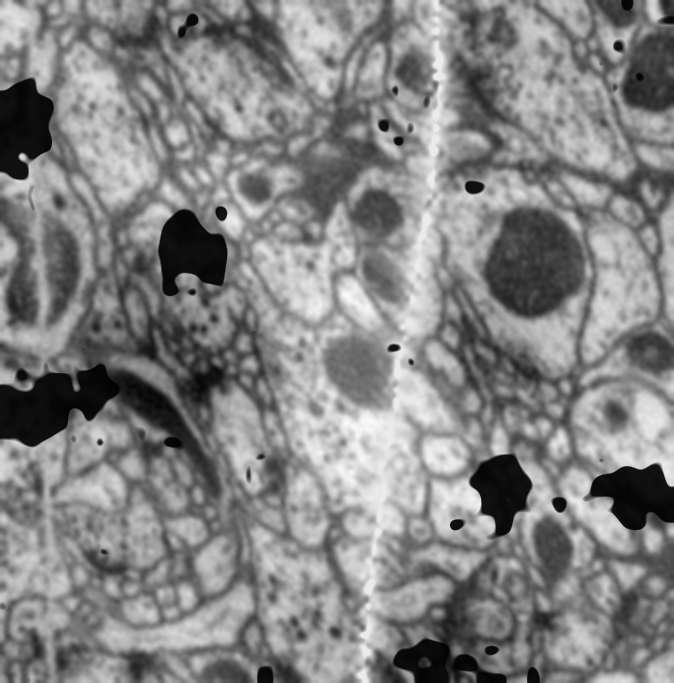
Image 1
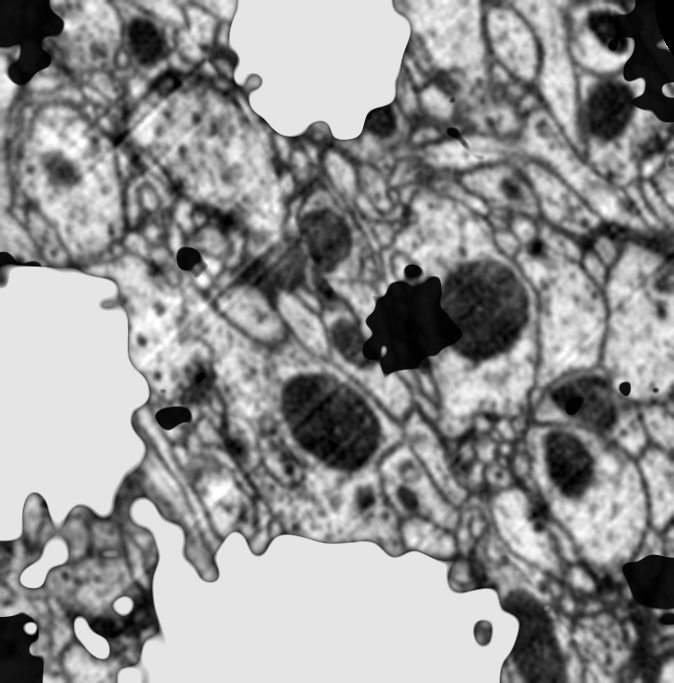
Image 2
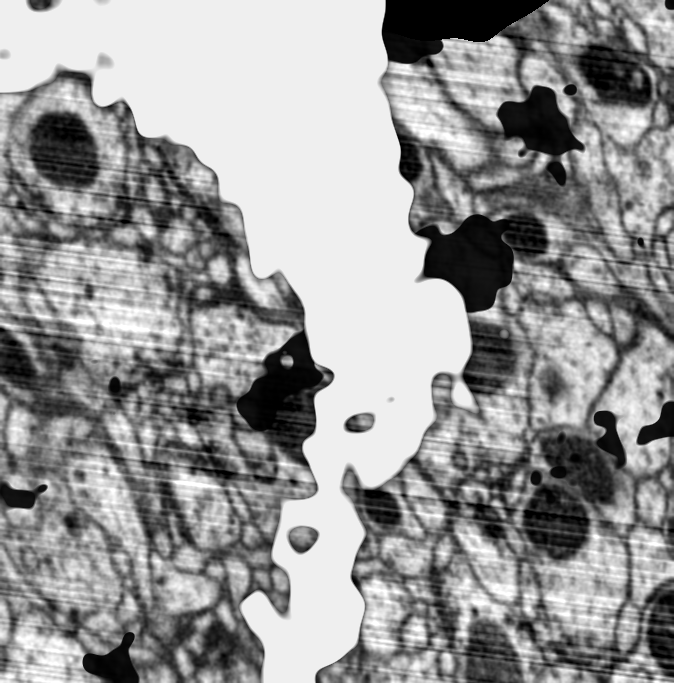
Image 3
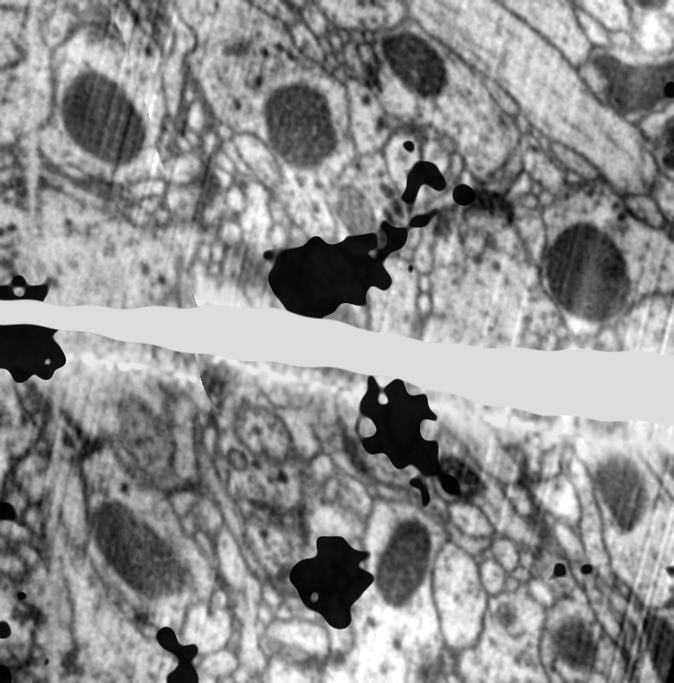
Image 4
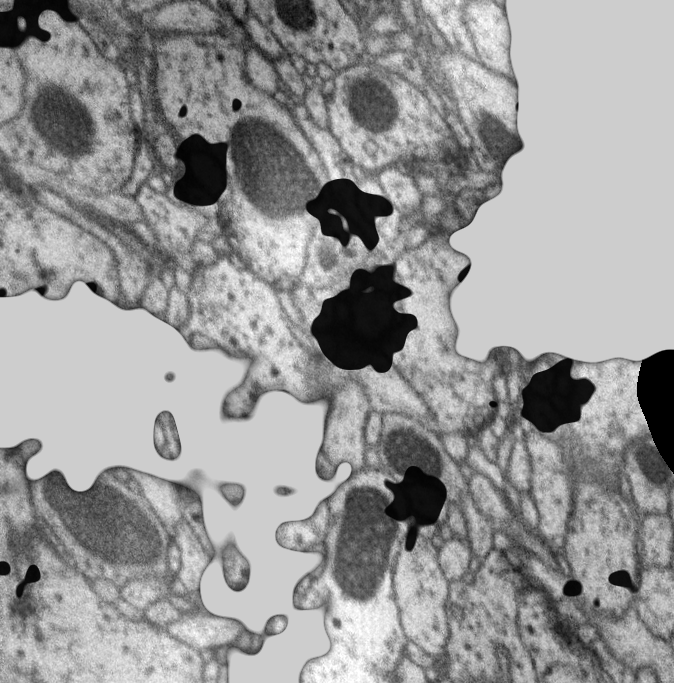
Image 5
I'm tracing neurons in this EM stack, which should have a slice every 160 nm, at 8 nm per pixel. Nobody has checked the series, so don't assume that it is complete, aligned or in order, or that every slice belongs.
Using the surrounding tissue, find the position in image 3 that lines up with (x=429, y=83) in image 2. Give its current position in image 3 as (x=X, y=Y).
(x=450, y=122)

